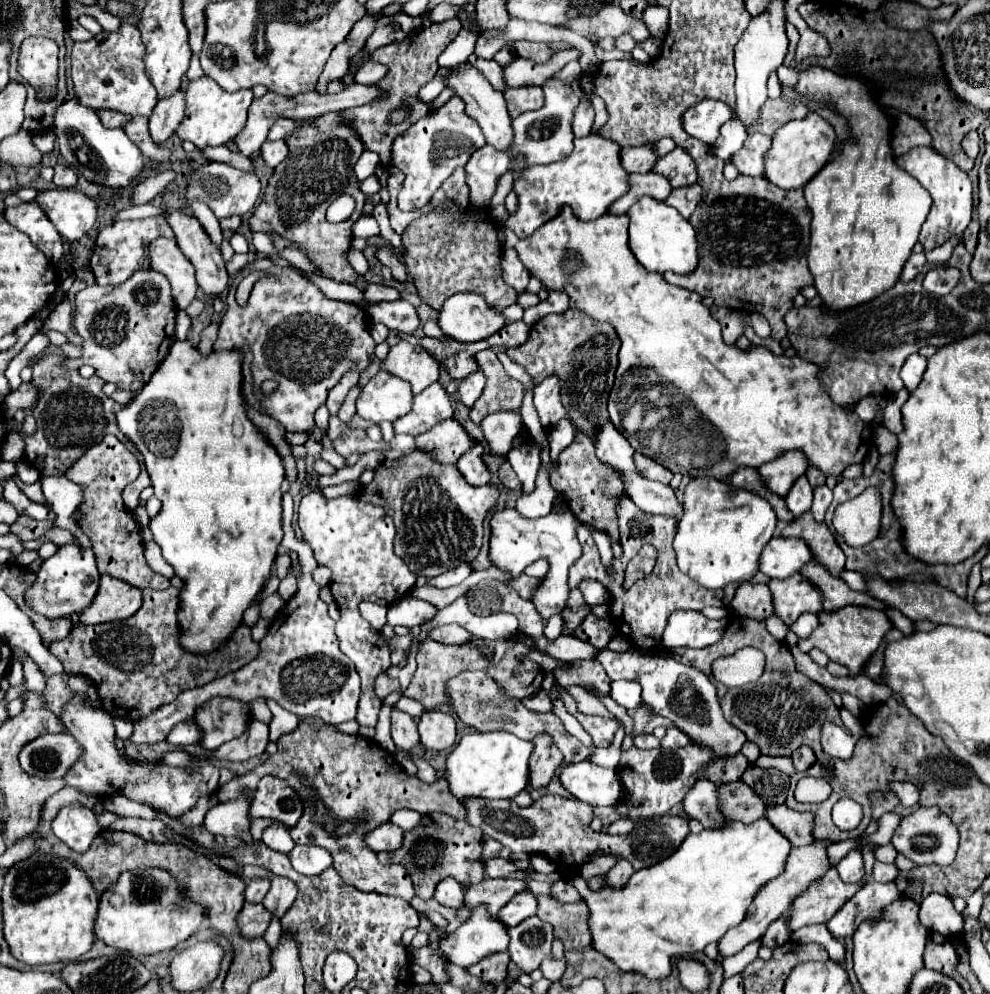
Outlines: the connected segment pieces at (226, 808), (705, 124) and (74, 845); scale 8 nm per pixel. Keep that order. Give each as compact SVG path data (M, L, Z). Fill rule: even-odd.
M236 798L228 802L218 802L212 806L204 818L204 830L208 830L214 836L240 838L245 842L252 842L250 822L246 818L250 800L248 798Z
M708 98L708 100L702 100L700 104L696 104L694 108L690 108L684 114L682 124L690 136L712 146L714 140L718 138L720 126L732 118L734 118L734 112L726 102Z
M80 802L66 804L58 810L54 822L52 822L52 832L74 852L82 854L90 848L92 840L100 832L100 826L96 822L96 816L90 808L86 808Z

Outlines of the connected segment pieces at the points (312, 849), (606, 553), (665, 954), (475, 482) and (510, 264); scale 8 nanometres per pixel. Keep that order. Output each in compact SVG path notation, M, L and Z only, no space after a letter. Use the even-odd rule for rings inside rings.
M294 846L288 856L294 870L304 876L318 876L333 865L328 850L320 846Z
M590 528L590 532L592 532L592 538L594 538L594 542L596 542L598 550L600 550L602 564L604 564L604 566L612 566L614 554L612 554L612 544L610 544L610 540L608 540L606 534L602 534L602 532L596 532L596 530L592 530L592 528Z
M766 816L752 824L728 820L722 828L688 834L682 846L678 846L670 858L646 870L634 872L620 890L600 888L592 892L580 875L573 875L570 881L590 908L590 932L594 938L594 948L608 956L624 972L634 970L648 978L666 978L670 974L674 956L704 950L708 944L718 942L726 930L742 922L750 902L754 900L754 894L758 894L758 890L770 882L770 878L778 878L778 874L782 874L786 868L790 848L788 838L784 838Z
M478 444L474 448L470 448L466 454L462 454L462 458L456 462L458 470L464 474L464 478L472 484L472 486L482 486L490 482L490 470L484 464L484 446Z
M506 248L502 254L502 276L508 286L512 286L516 292L524 292L530 280L530 272L522 262L514 256L512 248Z

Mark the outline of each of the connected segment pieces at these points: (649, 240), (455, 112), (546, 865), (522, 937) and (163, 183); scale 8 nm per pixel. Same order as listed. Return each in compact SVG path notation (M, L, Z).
M640 198L630 210L630 250L648 272L692 274L698 268L698 240L692 224L678 210L654 198Z
M458 96L450 98L440 110L412 124L392 144L392 164L404 172L404 184L398 194L398 206L402 210L422 208L438 186L454 172L456 166L464 166L468 158L486 144L482 130L474 118L470 118Z
M530 854L530 864L540 874L552 874L552 872L556 872L556 864L548 856L542 856L542 854Z
M530 916L518 926L508 930L510 946L508 954L512 962L526 974L540 968L542 960L552 958L552 940L554 932L552 926L542 922L538 916Z
M166 170L158 176L150 176L140 180L136 186L132 186L132 194L130 194L130 204L138 206L138 204L148 204L152 202L158 194L162 194L172 182L176 180L176 172L174 170Z

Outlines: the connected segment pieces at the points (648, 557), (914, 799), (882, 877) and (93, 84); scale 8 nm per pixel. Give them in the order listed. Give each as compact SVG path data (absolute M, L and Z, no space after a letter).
M645 544L628 563L625 570L624 587L629 588L638 580L649 575L655 565L657 552L650 544Z
M890 782L890 790L894 790L898 794L902 806L910 808L910 806L918 804L920 790L918 790L916 784L910 784L910 782Z
M876 862L876 864L874 864L874 874L872 874L872 878L874 878L876 882L892 882L892 880L896 878L896 874L898 874L898 870L896 870L894 864Z
M122 24L118 32L102 30L88 42L76 42L72 48L72 80L80 102L96 110L108 108L128 116L150 116L158 104L158 94L146 78L144 52L146 48L140 40L140 32L130 24Z

